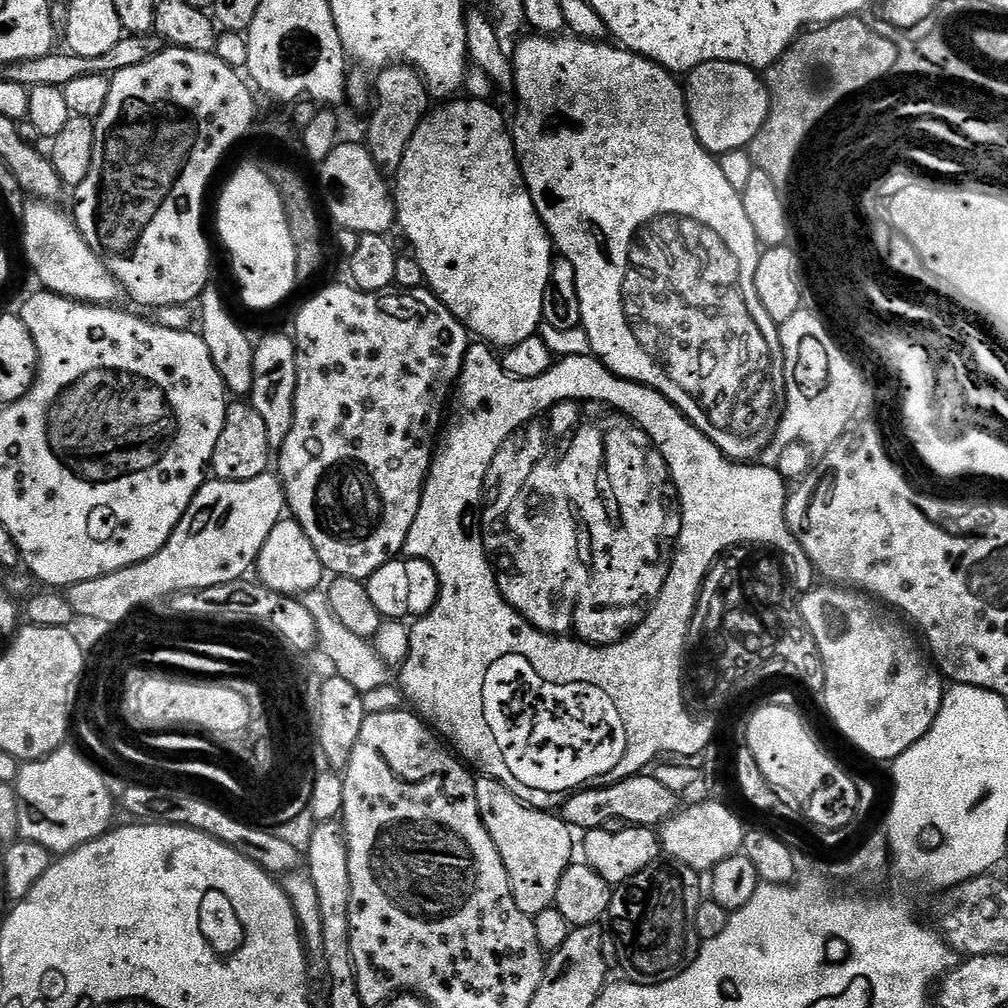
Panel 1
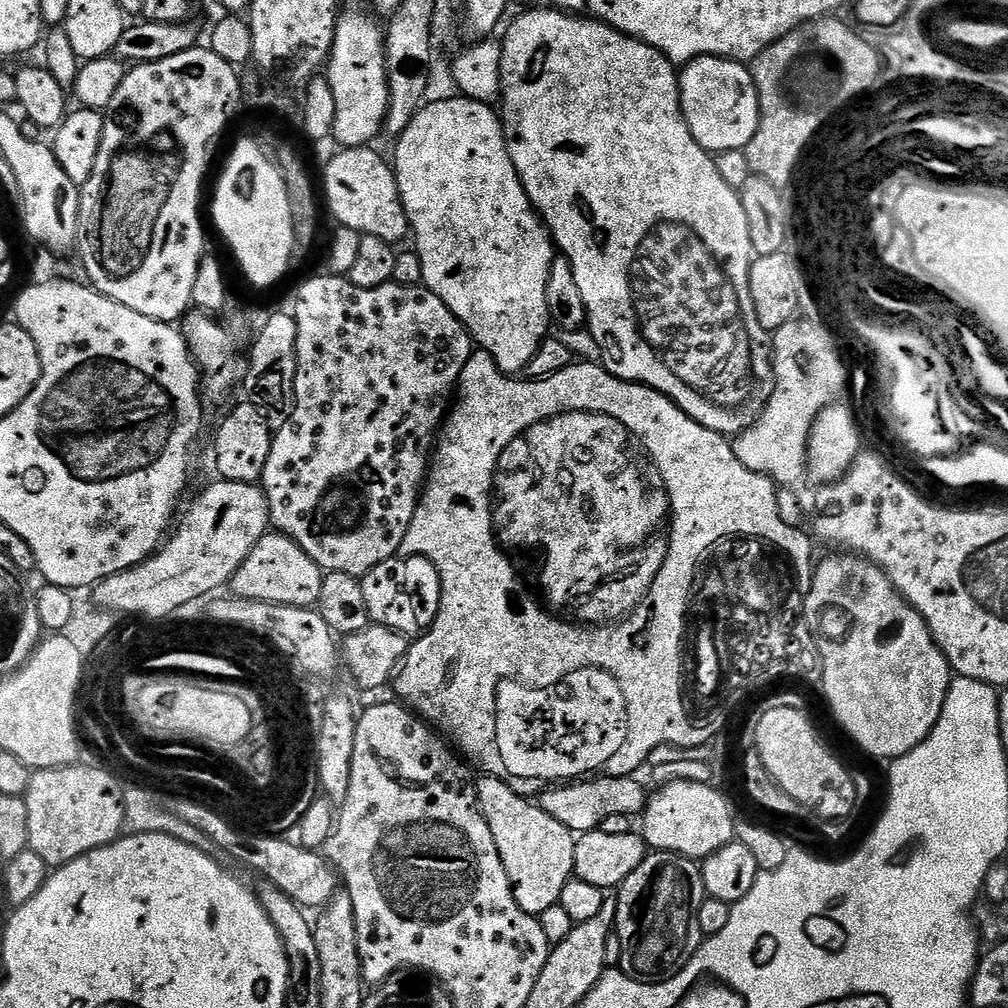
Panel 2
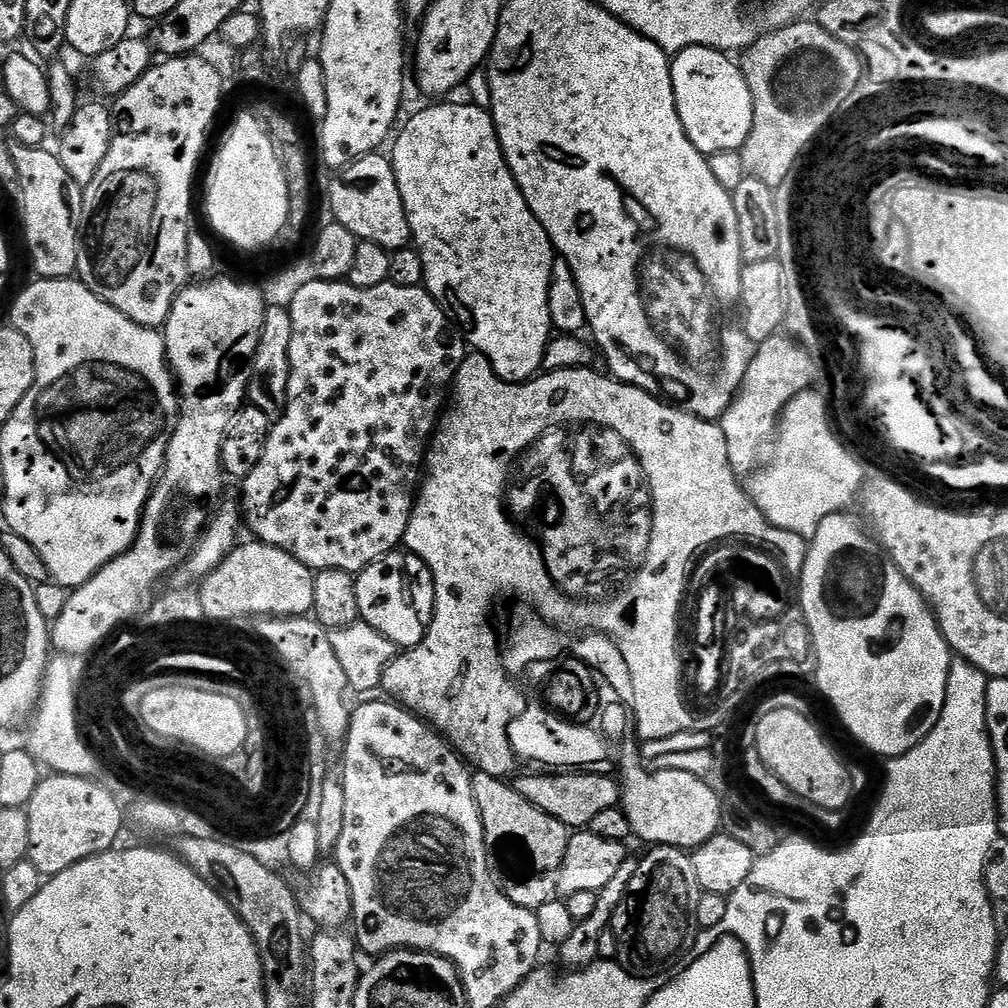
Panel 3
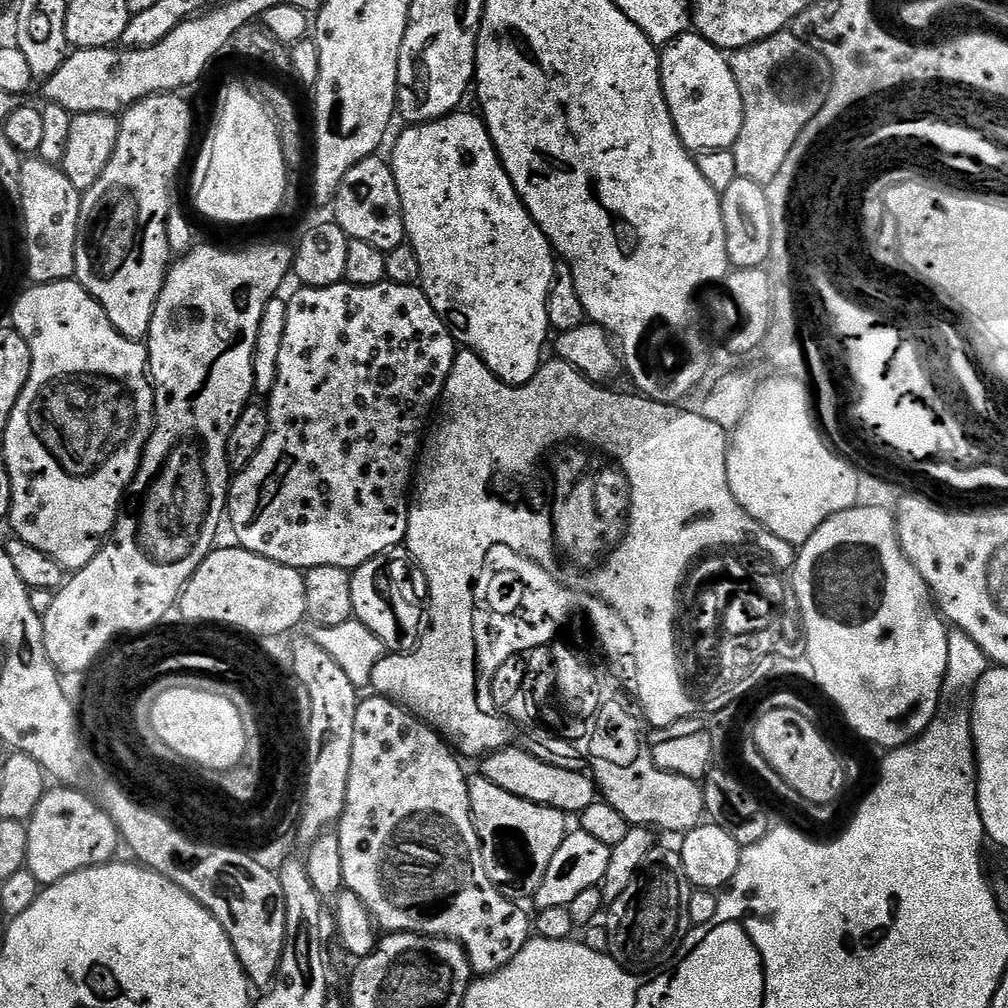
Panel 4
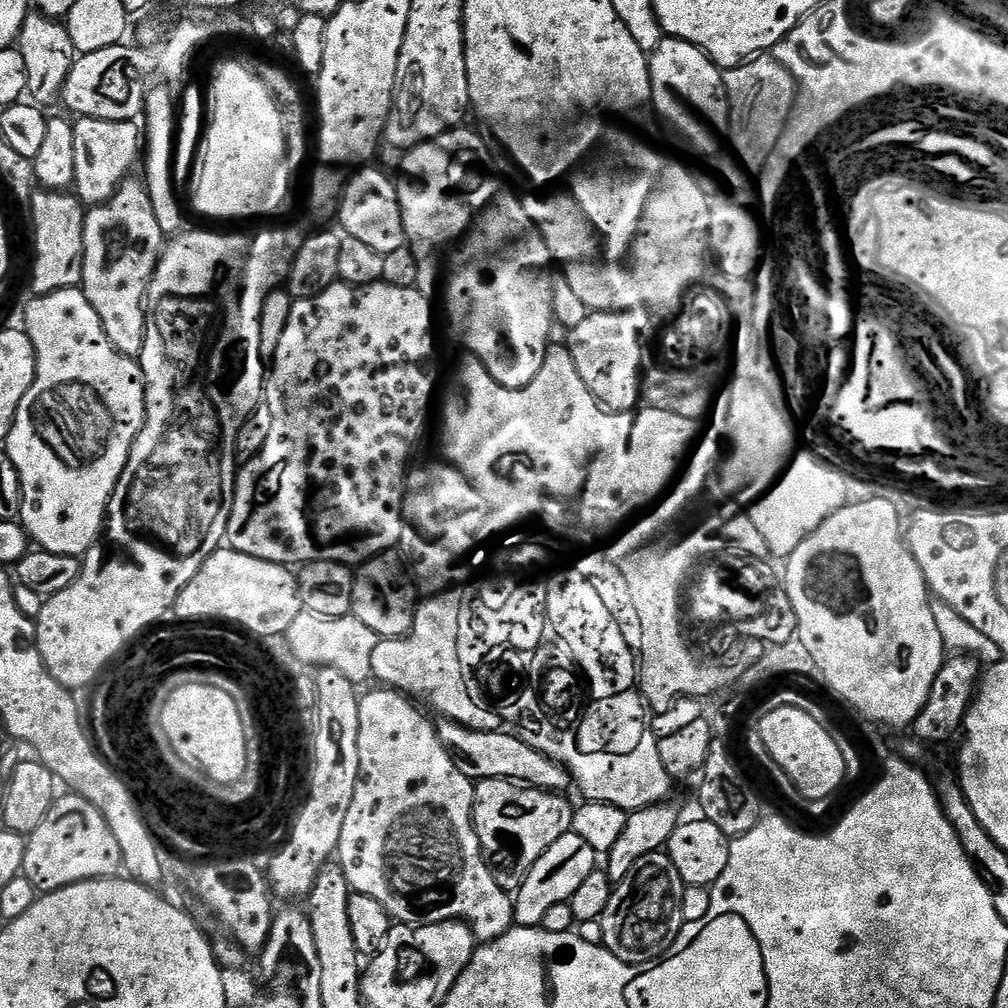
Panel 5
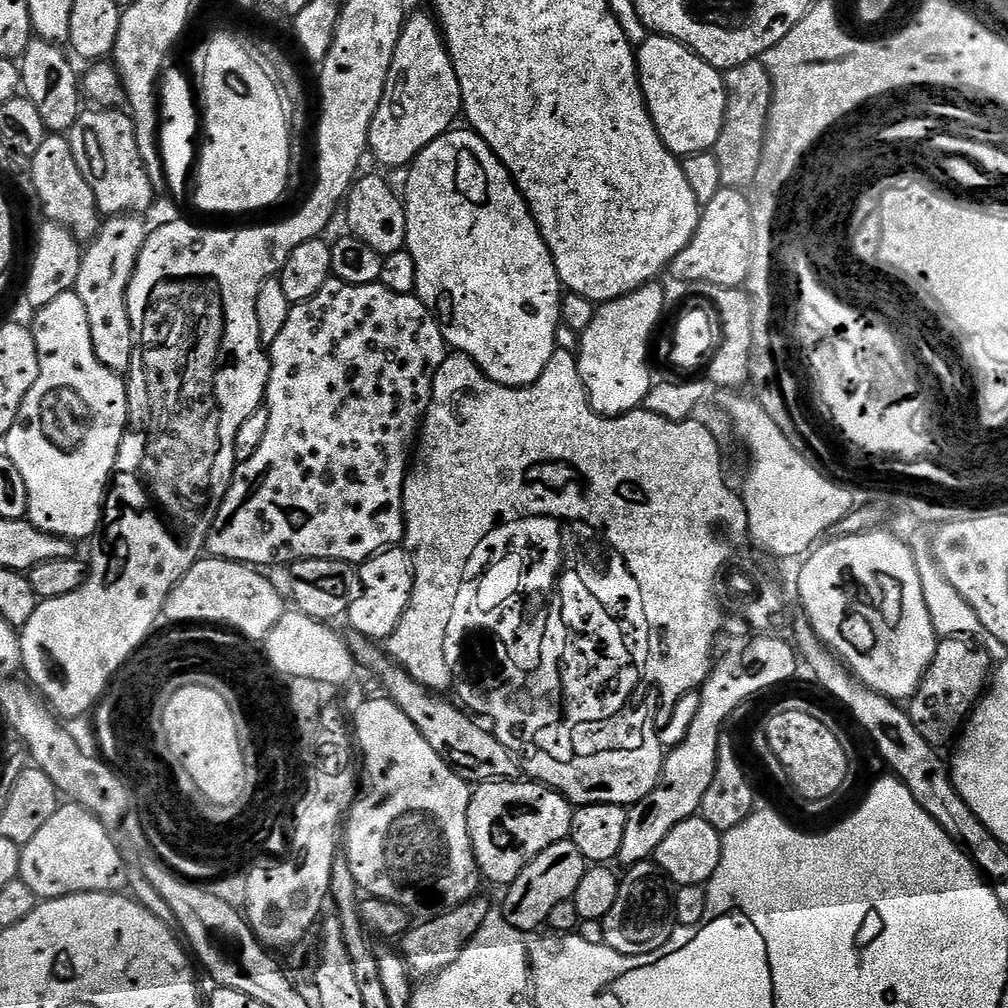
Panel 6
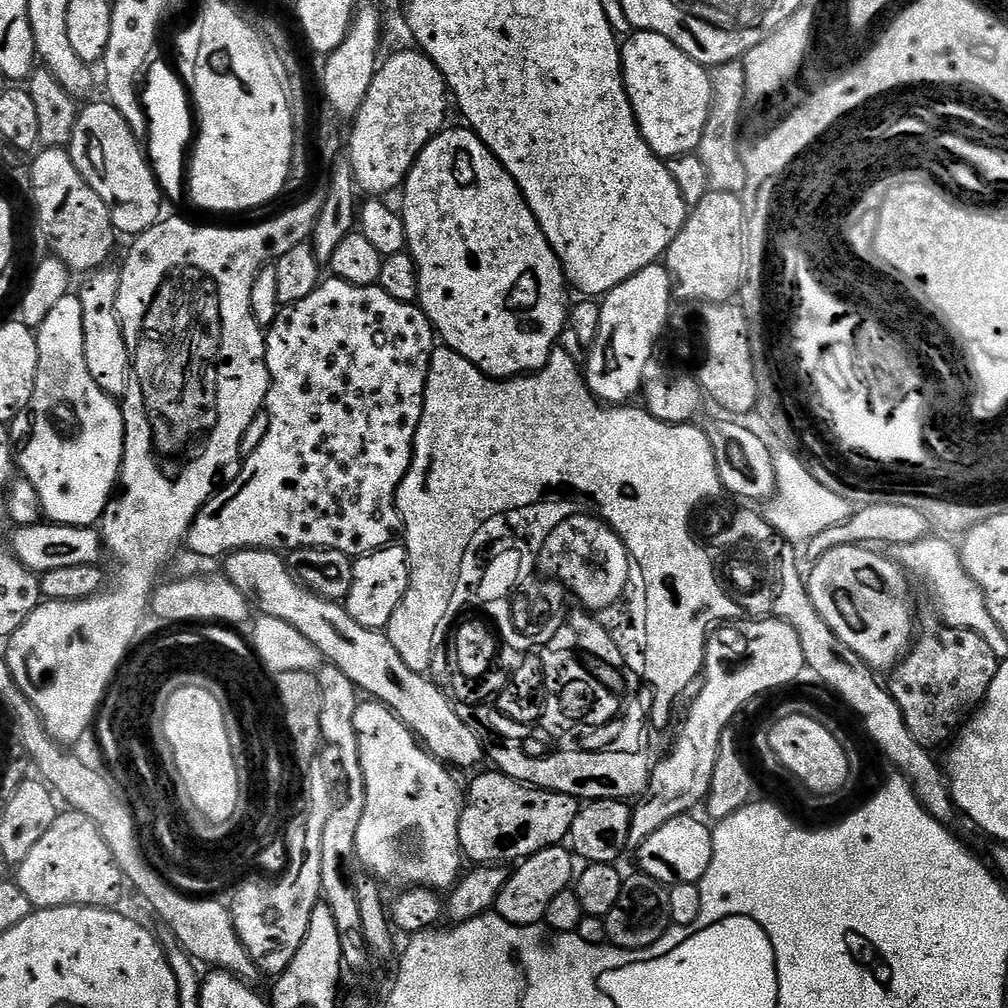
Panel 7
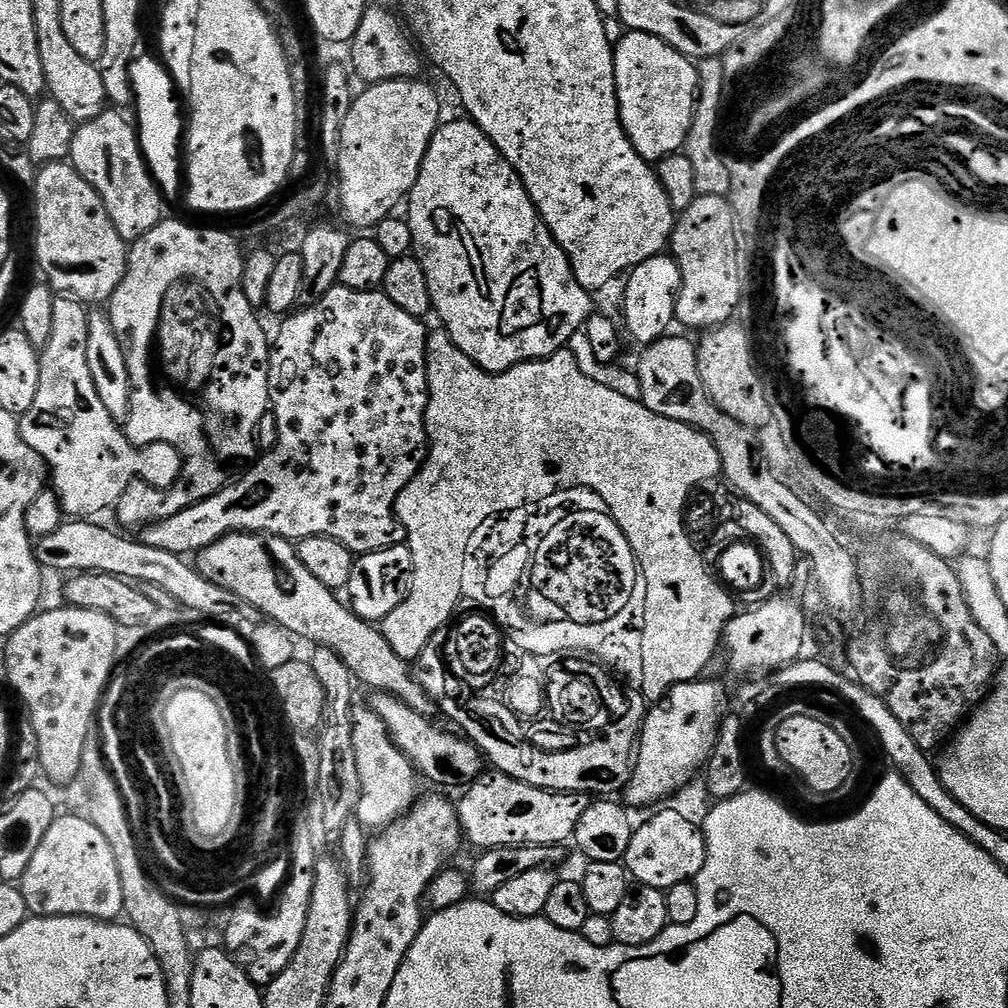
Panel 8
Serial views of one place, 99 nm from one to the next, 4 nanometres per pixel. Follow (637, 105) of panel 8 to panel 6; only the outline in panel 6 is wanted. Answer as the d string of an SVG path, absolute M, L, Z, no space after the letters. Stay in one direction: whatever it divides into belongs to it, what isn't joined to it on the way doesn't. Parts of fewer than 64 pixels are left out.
M649 35L636 53L636 70L640 73L640 85L650 118L662 138L662 142L678 158L693 156L715 149L722 134L724 115L728 109L728 91L724 89L721 69L710 66L697 52L691 52L671 36Z

